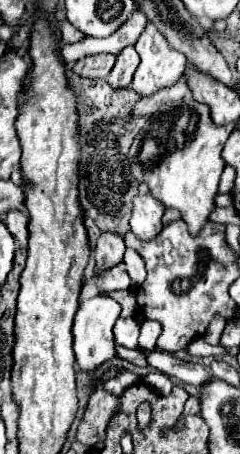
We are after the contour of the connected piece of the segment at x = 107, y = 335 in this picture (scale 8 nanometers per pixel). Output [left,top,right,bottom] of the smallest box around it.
[73,295,119,371]

